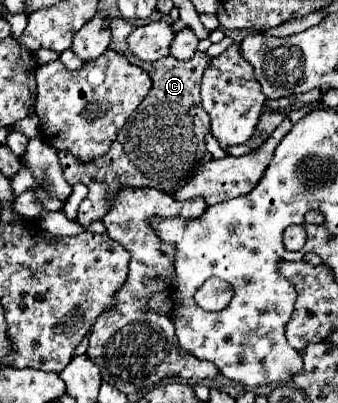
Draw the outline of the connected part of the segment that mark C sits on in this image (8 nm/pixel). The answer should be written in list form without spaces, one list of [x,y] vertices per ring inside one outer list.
[[[120,16],[110,18],[112,26],[112,44],[110,50],[126,54],[128,60],[144,68],[154,86],[144,102],[130,114],[124,128],[118,130],[118,138],[104,156],[98,156],[90,162],[80,162],[68,150],[58,152],[64,178],[68,184],[82,182],[88,186],[88,196],[78,208],[78,222],[88,226],[92,220],[102,220],[108,212],[110,194],[120,188],[158,188],[166,194],[174,194],[198,168],[202,168],[208,150],[204,136],[210,132],[210,118],[200,106],[200,78],[210,64],[210,58],[204,52],[196,52],[190,60],[176,60],[174,56],[162,58],[158,62],[142,62],[128,48],[128,36],[138,26],[138,22],[124,20]]]

